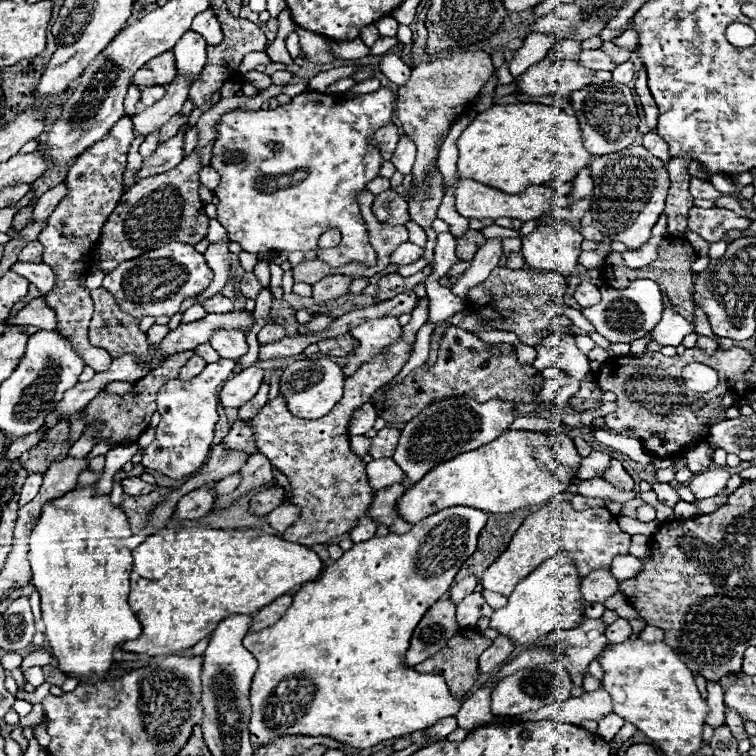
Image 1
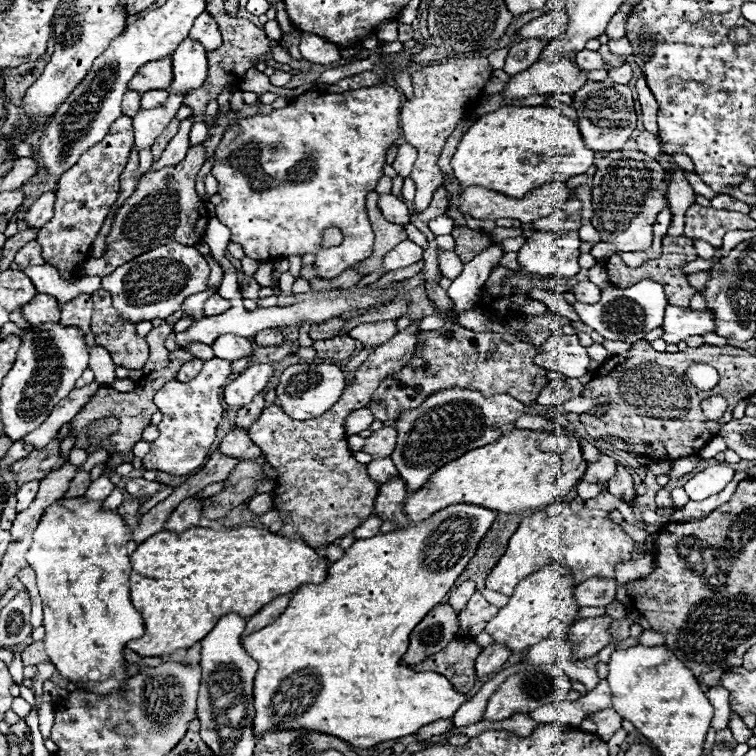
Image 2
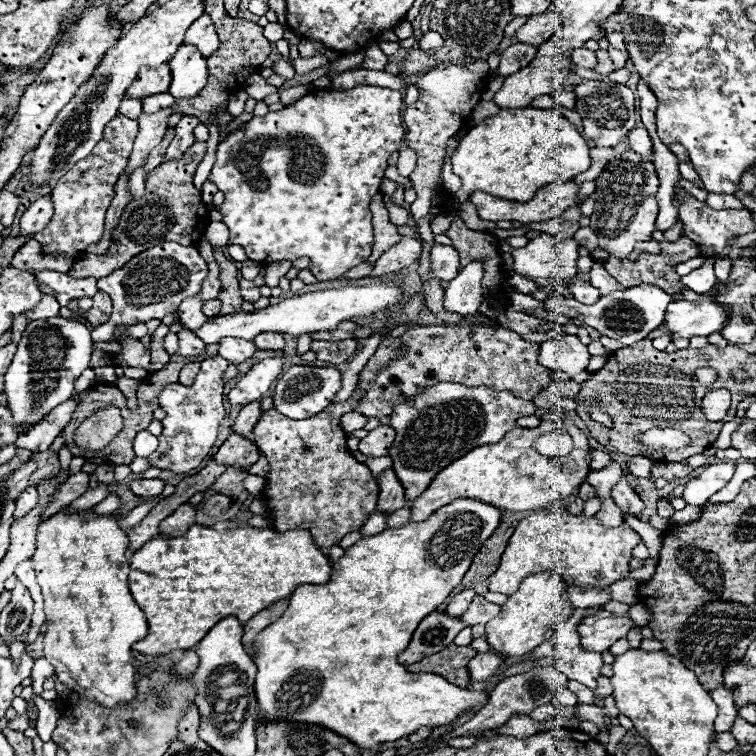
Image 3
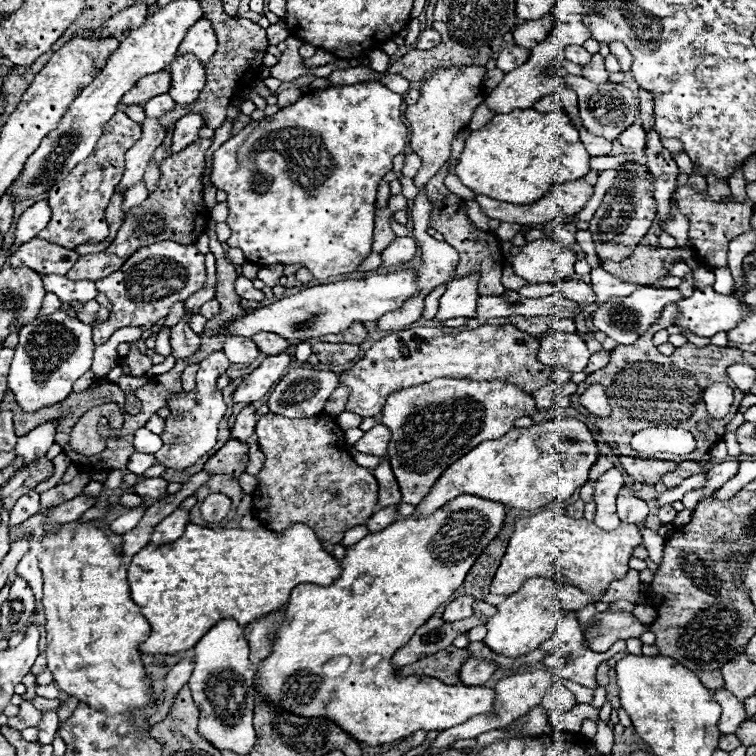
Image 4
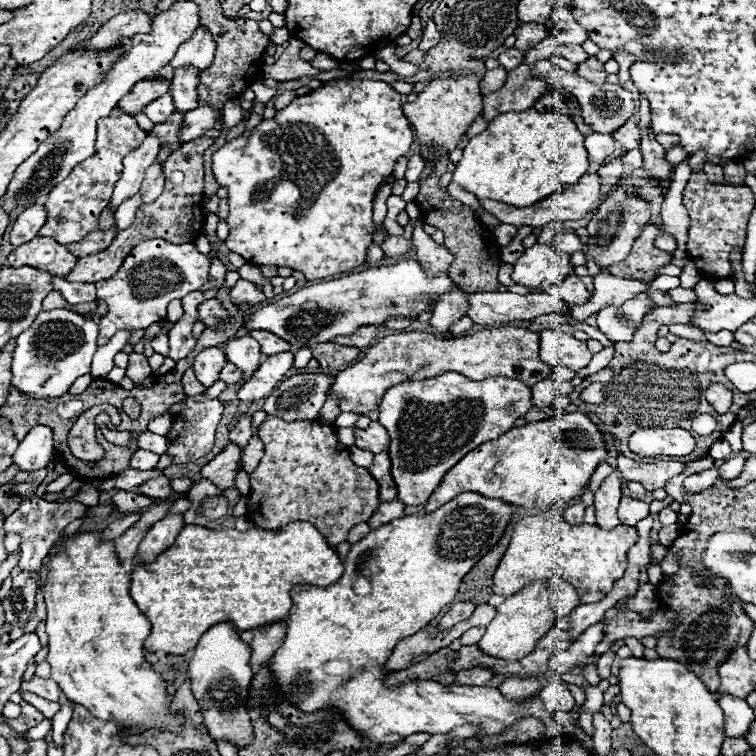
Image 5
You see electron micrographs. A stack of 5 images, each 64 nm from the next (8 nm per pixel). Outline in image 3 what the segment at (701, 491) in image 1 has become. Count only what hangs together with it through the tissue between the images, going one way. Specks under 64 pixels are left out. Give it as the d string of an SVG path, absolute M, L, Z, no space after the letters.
M722 462L722 464L712 464L698 472L684 488L684 500L692 506L702 506L712 494L716 494L724 484L730 482L734 474L734 464L732 462Z

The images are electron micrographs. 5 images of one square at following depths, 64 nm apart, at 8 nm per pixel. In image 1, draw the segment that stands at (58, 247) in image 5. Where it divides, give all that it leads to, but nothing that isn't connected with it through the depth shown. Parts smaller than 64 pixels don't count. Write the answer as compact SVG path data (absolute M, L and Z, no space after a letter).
M30 242L18 256L18 260L24 262L42 262L42 244L40 242Z

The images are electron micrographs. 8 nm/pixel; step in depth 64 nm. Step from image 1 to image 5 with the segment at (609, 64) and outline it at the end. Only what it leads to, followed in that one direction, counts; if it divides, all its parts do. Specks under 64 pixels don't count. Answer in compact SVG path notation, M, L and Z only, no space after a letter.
M570 44L570 46L562 46L558 50L557 55L574 62L574 64L582 64L584 60L588 60L588 54L584 52L582 46L576 46L576 44Z

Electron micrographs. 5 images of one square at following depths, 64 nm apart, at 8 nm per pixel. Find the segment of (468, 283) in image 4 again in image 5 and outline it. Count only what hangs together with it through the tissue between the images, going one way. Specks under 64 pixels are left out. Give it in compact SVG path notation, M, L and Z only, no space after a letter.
M454 284L452 292L446 292L444 296L438 298L434 306L434 316L430 320L432 332L436 336L450 336L448 328L454 320L460 320L468 312L468 292Z

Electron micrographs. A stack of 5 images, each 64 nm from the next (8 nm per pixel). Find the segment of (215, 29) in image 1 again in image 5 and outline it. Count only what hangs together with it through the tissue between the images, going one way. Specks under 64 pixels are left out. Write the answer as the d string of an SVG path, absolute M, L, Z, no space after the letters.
M198 26L196 32L192 34L190 40L186 40L176 56L172 58L170 66L172 68L180 68L180 66L196 66L200 70L208 68L214 60L214 48L216 48L216 42L212 40L212 34L208 32L208 28L204 26Z

